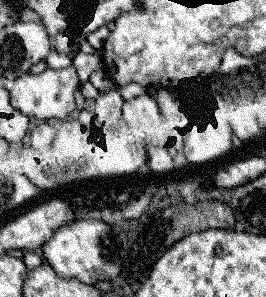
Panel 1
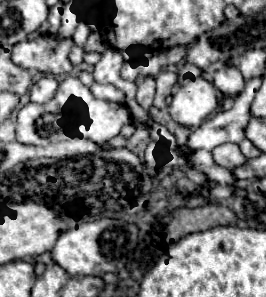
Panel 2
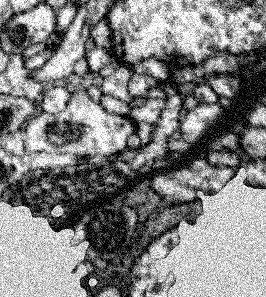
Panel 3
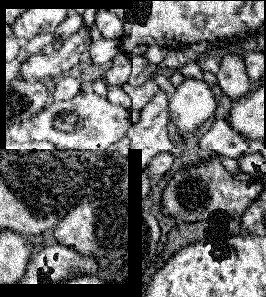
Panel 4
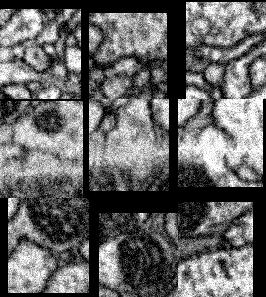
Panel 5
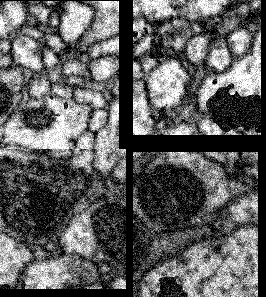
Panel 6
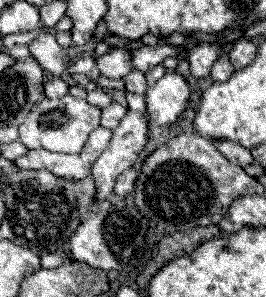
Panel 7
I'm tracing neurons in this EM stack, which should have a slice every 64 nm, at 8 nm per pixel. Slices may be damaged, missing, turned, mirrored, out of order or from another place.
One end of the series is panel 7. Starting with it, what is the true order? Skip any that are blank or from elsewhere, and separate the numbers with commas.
7, 6, 5, 4, 3, 2, 1

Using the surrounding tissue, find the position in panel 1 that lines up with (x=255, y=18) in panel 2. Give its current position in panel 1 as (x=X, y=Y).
(x=257, y=63)

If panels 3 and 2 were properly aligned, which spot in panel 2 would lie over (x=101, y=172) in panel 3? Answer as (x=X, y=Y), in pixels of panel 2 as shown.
(x=93, y=162)

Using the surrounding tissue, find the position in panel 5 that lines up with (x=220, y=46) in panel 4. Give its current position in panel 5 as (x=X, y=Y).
(x=223, y=55)

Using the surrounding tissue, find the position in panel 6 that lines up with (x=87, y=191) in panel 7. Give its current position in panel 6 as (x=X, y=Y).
(x=80, y=182)

